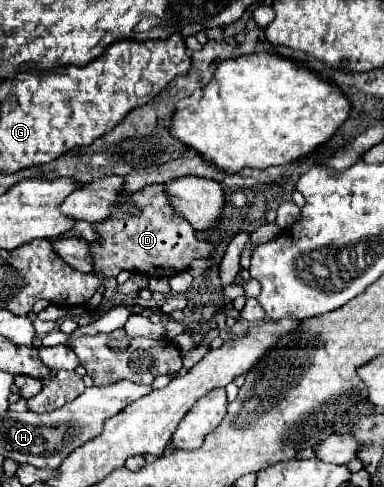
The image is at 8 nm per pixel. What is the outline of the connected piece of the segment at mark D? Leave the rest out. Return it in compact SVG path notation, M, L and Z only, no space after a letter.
M152 184L130 194L128 204L140 208L140 214L126 212L118 204L106 220L92 224L98 234L98 242L88 242L94 274L114 278L122 270L128 270L148 278L170 278L178 272L186 272L194 258L208 258L212 254L214 246L210 242L196 240L194 228L168 206L168 195L163 185Z

